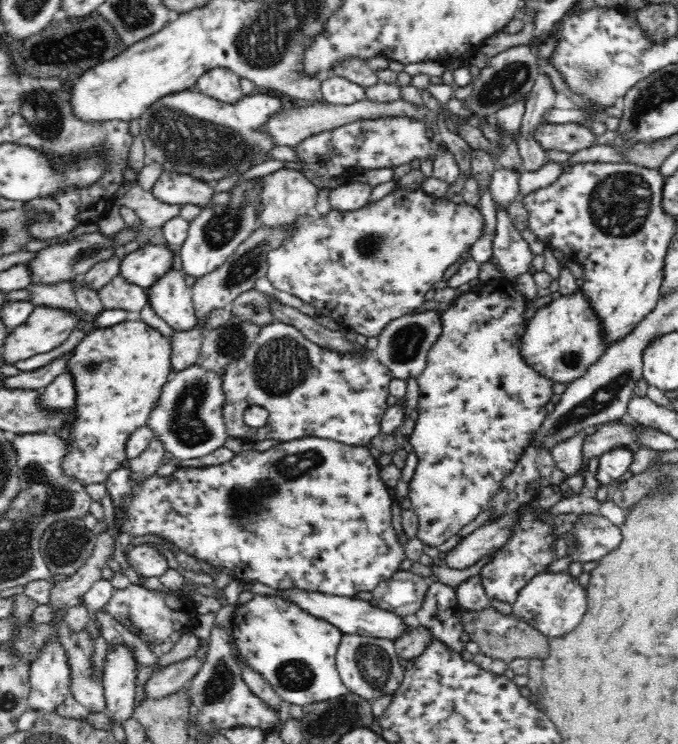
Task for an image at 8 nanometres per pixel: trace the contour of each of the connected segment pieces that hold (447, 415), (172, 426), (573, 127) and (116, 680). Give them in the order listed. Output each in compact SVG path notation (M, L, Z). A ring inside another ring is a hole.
M504 278L484 282L476 290L459 296L452 307L441 312L443 332L428 352L428 364L417 378L419 384L418 420L408 440L418 457L409 496L420 516L418 540L440 546L461 528L489 508L490 497L500 481L524 454L531 432L546 418L544 409L552 396L554 382L536 374L519 353L520 333L524 334L522 314L527 299L505 283Z
M197 363L186 368L184 372L171 374L146 424L154 431L160 445L176 458L182 461L200 458L224 446L227 432L221 411L223 404L221 374L210 374Z
M540 124L534 132L534 139L540 142L544 150L561 150L576 153L578 150L596 146L598 135L590 126L578 124Z
M114 646L110 653L110 655L106 656L106 669L103 678L103 689L105 692L104 711L112 727L114 724L117 724L120 728L124 728L126 720L133 718L132 714L134 714L134 698L136 698L134 679L139 666L134 661L134 657L132 657L132 651L125 646Z

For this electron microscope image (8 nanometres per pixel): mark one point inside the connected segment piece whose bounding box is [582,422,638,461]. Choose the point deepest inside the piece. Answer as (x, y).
(609, 436)

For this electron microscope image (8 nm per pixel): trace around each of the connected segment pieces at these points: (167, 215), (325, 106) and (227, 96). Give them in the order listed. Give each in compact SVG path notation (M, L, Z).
M127 182L117 193L116 205L131 208L142 223L140 243L148 244L153 228L160 228L168 220L180 216L183 204L166 204L156 199L150 191L143 190L137 182Z
M323 99L322 103L314 103L310 107L300 108L298 110L285 110L282 115L273 117L267 125L267 131L274 137L274 141L280 145L296 147L298 144L302 144L304 140L316 136L316 134L322 134L322 132L330 132L335 129L346 127L357 121L378 119L384 116L404 116L408 118L418 118L423 122L429 124L433 117L429 109L418 109L416 105L410 105L404 103L404 100L400 99L397 102L389 103L386 105L378 105L378 103L370 103L368 100L362 100L361 102L352 105L330 105Z
M212 68L206 74L202 74L197 83L205 96L220 100L222 103L234 104L244 96L240 80L241 78L230 71L230 68Z

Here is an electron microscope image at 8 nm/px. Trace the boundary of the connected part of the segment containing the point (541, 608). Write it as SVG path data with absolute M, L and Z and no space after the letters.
M546 572L534 576L512 604L516 618L526 621L549 640L570 634L580 622L588 608L587 588L580 584L578 577L570 572Z

